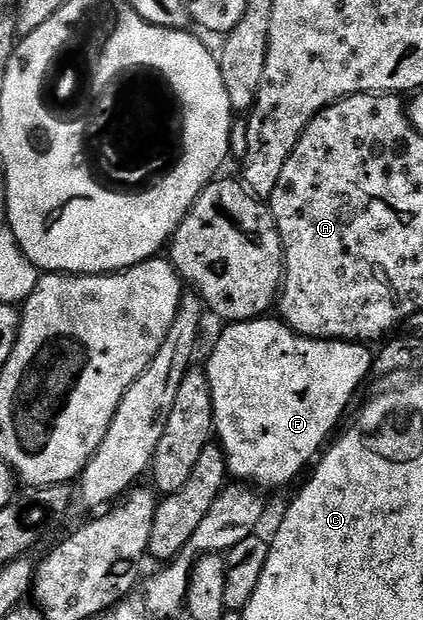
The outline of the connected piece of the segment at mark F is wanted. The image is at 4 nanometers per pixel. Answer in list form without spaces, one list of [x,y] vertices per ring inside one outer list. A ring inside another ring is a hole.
[[[270,319],[227,323],[223,327],[222,337],[215,342],[214,349],[210,352],[210,361],[204,364],[212,394],[214,432],[217,443],[226,456],[229,475],[238,479],[235,481],[259,489],[282,488],[285,484],[292,483],[302,471],[307,471],[311,461],[327,447],[328,441],[335,435],[334,427],[341,422],[358,387],[365,382],[366,375],[371,375],[375,357],[373,351],[366,349],[369,347],[365,343],[310,340],[307,336],[293,332],[281,319]]]

